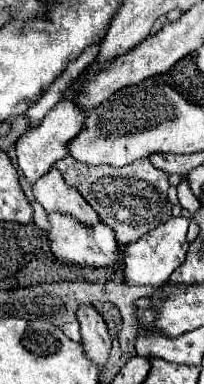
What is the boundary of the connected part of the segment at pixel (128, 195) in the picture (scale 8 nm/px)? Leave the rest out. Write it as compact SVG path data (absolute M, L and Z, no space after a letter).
M67 156L55 162L55 168L61 172L63 180L81 192L81 196L95 208L101 220L115 230L119 244L131 244L149 230L171 218L171 204L167 200L167 174L151 166L149 158L141 158L129 166L87 166L85 162Z

